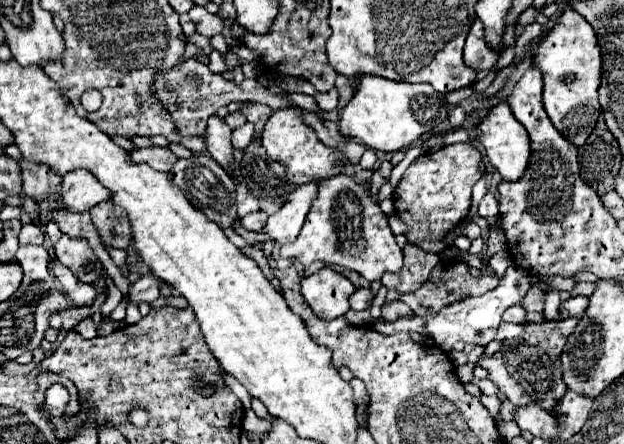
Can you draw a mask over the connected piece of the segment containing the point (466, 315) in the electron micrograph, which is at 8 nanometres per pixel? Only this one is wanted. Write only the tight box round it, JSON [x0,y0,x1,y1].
[425,265,533,351]

